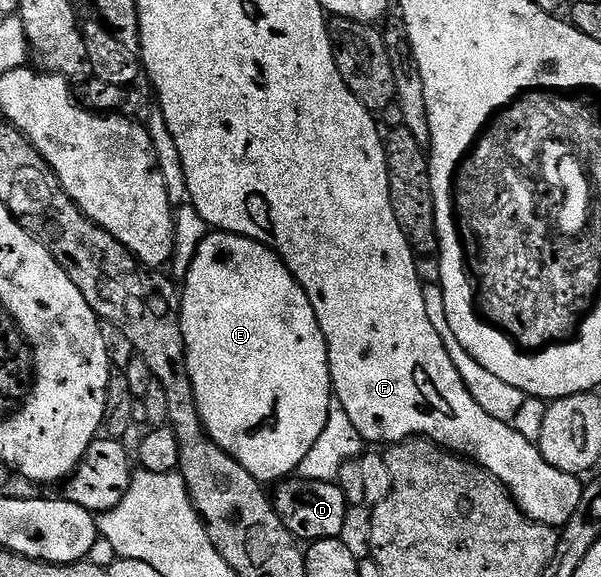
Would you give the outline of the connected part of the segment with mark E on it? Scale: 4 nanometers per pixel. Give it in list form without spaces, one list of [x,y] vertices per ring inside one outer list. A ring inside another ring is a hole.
[[[211,231],[201,243],[201,247],[197,247],[197,255],[182,282],[179,310],[181,311],[181,331],[187,348],[189,379],[197,395],[197,411],[201,415],[203,428],[207,430],[208,437],[213,443],[217,443],[217,447],[233,455],[237,463],[241,463],[241,467],[245,467],[245,471],[249,471],[249,475],[256,477],[260,483],[268,483],[267,481],[279,483],[290,478],[298,470],[305,455],[309,455],[313,443],[317,443],[321,431],[325,431],[325,423],[329,419],[333,400],[325,335],[317,323],[317,315],[313,311],[313,303],[309,303],[309,295],[305,295],[301,283],[297,283],[297,279],[289,271],[287,264],[275,254],[274,249],[236,233]]]

